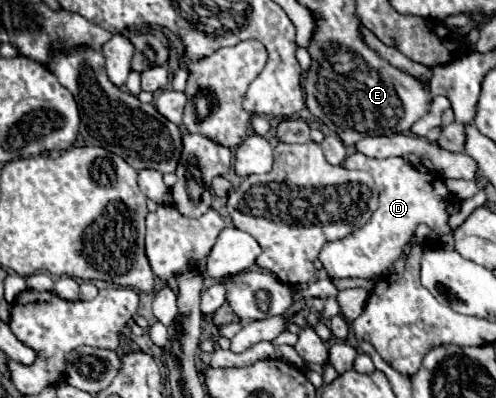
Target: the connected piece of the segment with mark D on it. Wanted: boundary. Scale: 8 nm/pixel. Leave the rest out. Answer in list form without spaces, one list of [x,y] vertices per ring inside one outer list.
[[[358,151],[346,157],[344,167],[368,171],[380,189],[380,197],[378,209],[362,229],[350,233],[346,239],[324,243],[318,259],[330,277],[378,277],[400,257],[402,247],[410,241],[420,223],[426,223],[438,235],[452,233],[452,227],[448,225],[450,215],[446,211],[450,203],[450,191],[442,173],[418,171],[402,157],[370,159]]]

